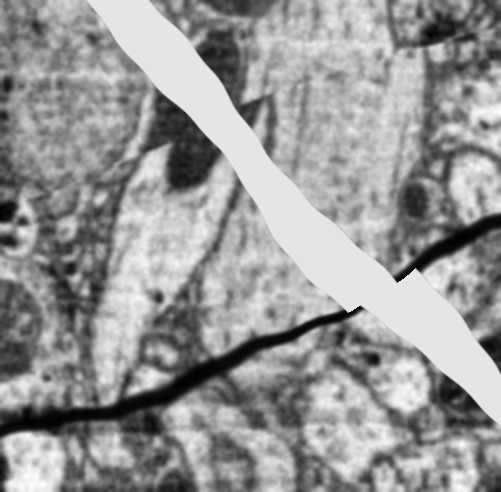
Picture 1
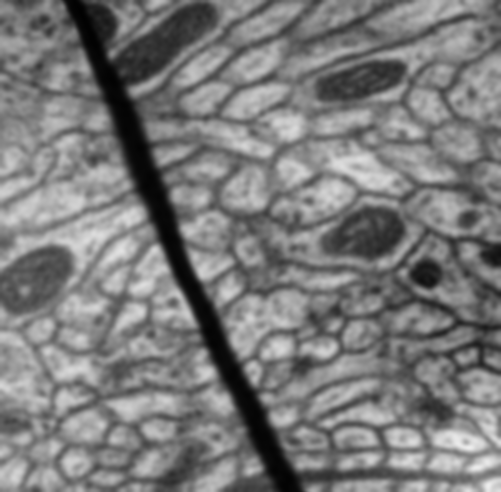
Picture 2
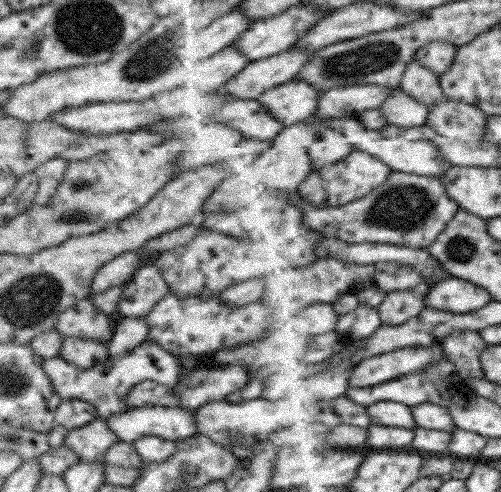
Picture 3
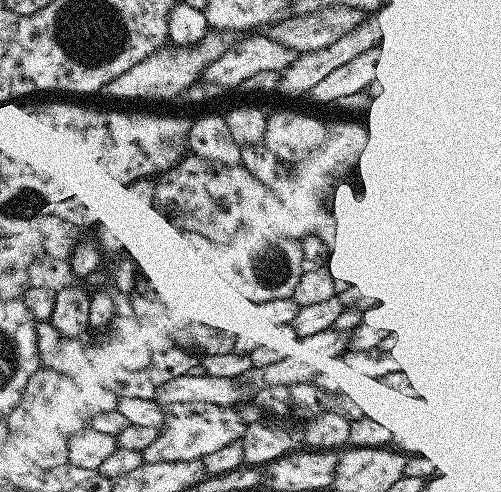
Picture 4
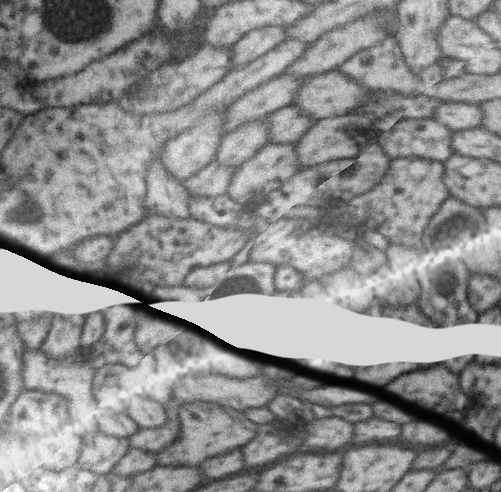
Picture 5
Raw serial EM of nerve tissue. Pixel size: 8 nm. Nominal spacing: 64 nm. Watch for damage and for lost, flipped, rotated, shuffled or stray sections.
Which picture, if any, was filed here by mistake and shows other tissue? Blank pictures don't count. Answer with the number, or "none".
1

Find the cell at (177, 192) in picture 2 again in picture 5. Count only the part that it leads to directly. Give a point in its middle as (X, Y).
(215, 180)

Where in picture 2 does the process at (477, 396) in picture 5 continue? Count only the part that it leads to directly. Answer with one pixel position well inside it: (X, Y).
(481, 386)

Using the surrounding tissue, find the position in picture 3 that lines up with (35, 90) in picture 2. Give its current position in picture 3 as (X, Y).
(0, 114)

